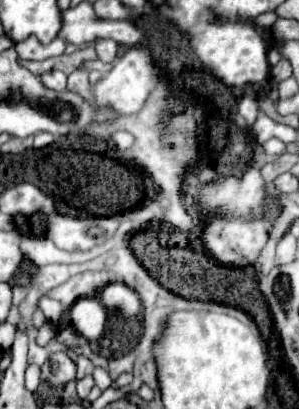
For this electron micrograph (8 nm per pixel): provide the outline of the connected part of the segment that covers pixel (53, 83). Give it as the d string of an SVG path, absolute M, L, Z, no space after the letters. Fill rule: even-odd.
M49 71L45 75L41 75L41 81L47 89L53 89L53 91L65 91L65 85L67 85L67 75L61 73L61 71Z

